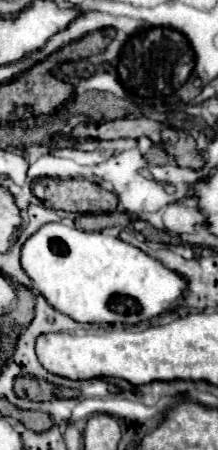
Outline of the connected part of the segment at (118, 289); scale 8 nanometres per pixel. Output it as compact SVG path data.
M60 222L42 226L26 240L20 264L48 304L76 322L138 324L170 310L188 288L186 276L166 268L140 248L116 236L84 232Z

